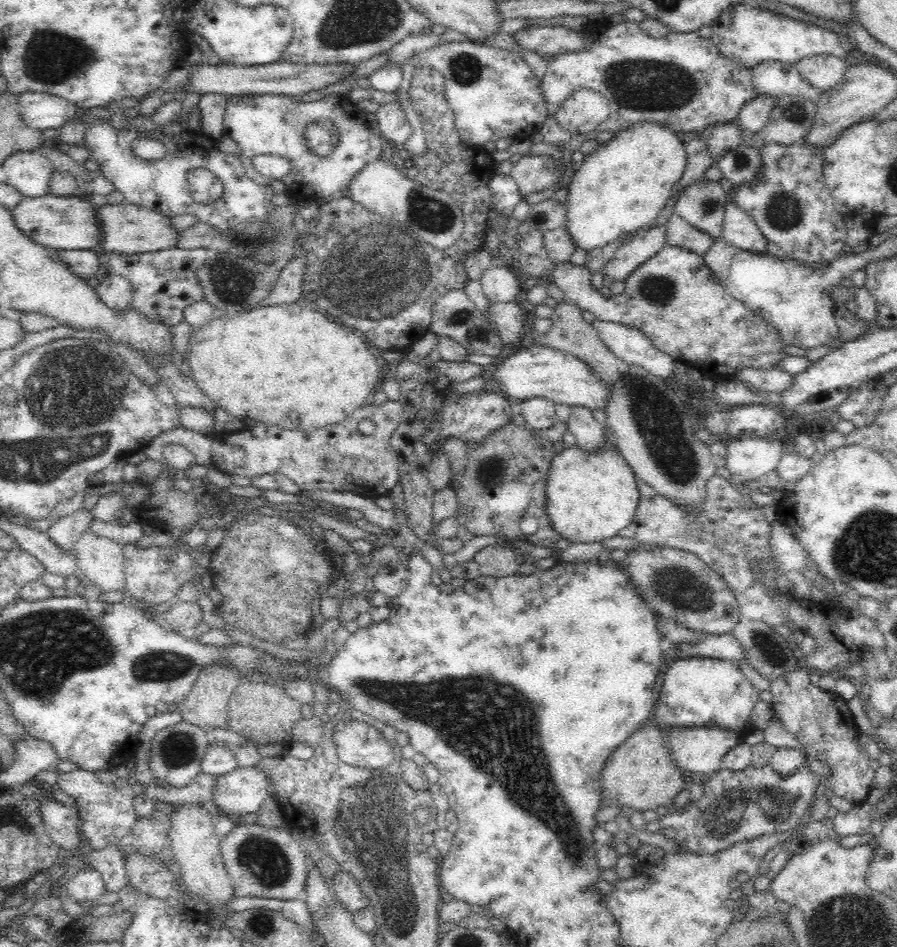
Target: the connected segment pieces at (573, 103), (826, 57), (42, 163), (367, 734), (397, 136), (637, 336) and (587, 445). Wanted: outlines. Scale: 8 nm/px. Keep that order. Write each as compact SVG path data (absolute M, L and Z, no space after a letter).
M588 88L572 92L556 110L556 121L569 133L588 133L602 124L609 115L608 101Z
M817 54L793 63L802 78L820 92L839 84L848 67L847 61L832 54Z
M18 151L4 159L1 166L8 176L5 184L26 197L40 198L48 194L54 169L42 152Z
M344 718L332 734L338 758L350 766L379 769L394 760L391 744L376 726Z
M398 102L379 105L376 113L382 139L388 148L402 147L409 142L412 125Z
M597 319L593 322L593 328L622 362L640 366L658 378L670 380L673 376L672 366L676 359L658 350L637 328Z
M571 406L567 429L575 436L575 444L583 452L598 452L606 440L601 423L594 419L593 409L583 406Z

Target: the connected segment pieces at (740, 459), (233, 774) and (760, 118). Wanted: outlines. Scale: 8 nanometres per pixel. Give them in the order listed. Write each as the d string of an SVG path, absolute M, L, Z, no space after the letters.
M734 437L727 446L725 466L731 474L738 474L747 482L761 477L773 477L776 465L782 458L779 441L766 437Z
M236 767L215 777L212 801L226 816L236 818L257 812L270 799L265 774L254 767Z
M758 95L756 98L746 101L736 118L739 127L747 134L761 131L761 128L768 122L775 102L776 99L766 95Z

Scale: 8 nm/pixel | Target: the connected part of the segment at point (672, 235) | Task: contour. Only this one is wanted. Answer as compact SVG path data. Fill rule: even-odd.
M672 216L665 223L666 245L676 246L704 255L714 244L714 239L706 233L702 233L695 226L685 222L680 216Z

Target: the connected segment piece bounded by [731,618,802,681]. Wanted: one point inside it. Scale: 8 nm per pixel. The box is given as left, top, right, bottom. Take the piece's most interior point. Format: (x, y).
(772, 655)

